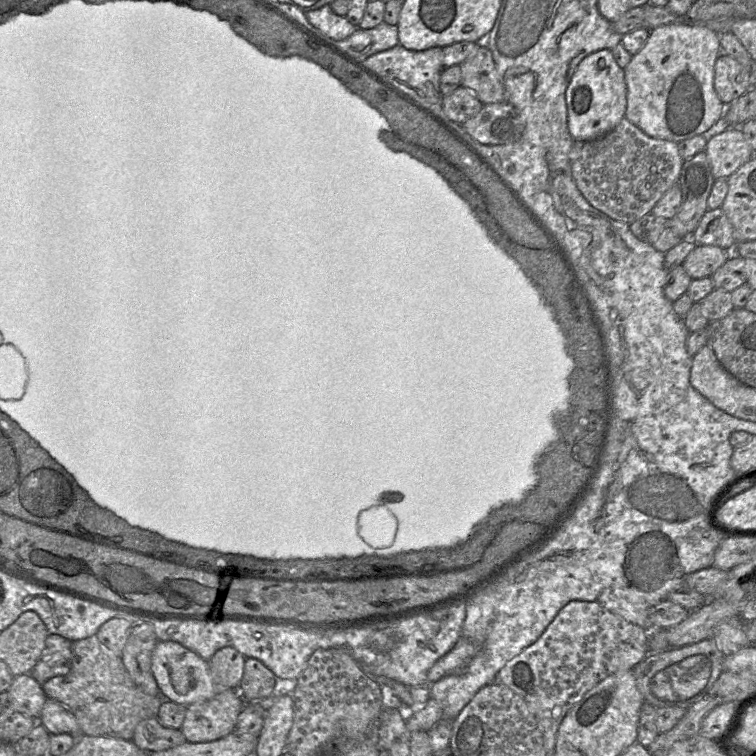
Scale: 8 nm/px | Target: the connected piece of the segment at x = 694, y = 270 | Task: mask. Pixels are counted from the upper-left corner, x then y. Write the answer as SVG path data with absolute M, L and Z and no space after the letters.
M696 245L681 266L691 279L711 277L730 257L731 251L712 245Z

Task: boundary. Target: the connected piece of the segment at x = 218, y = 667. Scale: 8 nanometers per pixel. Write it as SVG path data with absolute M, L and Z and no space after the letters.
M232 647L222 648L210 658L210 674L218 690L238 690L246 659Z

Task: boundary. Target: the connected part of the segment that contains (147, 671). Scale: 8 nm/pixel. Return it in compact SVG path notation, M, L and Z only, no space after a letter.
M134 625L122 652L122 661L134 683L146 694L160 696L151 670L152 652L158 643L153 626Z

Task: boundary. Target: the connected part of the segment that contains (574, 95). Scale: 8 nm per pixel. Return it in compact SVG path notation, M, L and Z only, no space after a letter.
M601 49L596 52L593 52L589 55L587 55L585 58L581 60L581 62L578 64L571 81L567 87L566 90L566 104L567 104L567 121L568 121L568 129L573 137L574 141L581 141L581 140L594 140L597 138L600 138L607 134L608 132L612 131L619 123L620 121L625 117L626 114L626 107L627 107L627 85L625 81L625 71L623 68L621 68L617 62L615 61L615 58L612 54L612 51L610 49Z

